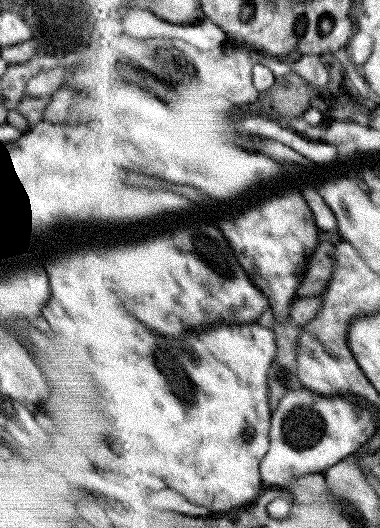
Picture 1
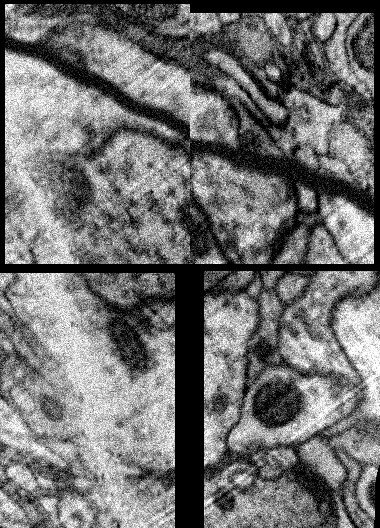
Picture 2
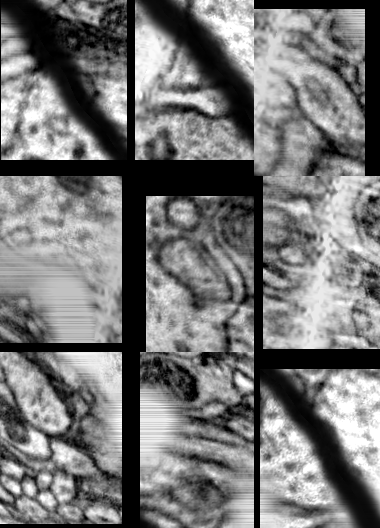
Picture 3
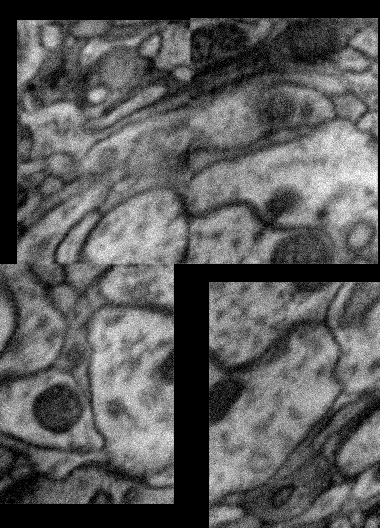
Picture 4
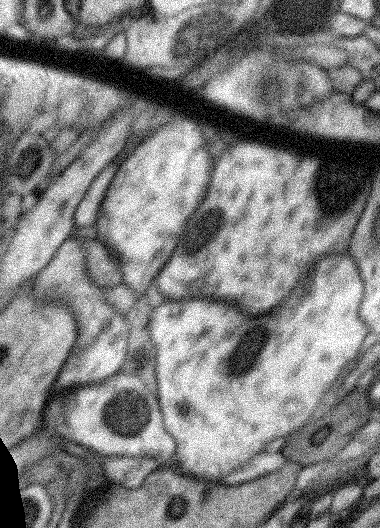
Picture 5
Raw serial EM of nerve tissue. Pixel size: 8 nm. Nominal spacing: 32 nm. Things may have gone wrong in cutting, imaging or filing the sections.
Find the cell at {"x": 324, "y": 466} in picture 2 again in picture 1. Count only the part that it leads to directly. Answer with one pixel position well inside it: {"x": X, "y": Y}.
{"x": 346, "y": 482}

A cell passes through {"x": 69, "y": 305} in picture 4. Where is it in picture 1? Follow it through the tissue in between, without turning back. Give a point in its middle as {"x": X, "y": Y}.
{"x": 304, "y": 310}

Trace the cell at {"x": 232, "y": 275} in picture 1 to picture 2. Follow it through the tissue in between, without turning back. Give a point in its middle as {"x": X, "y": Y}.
{"x": 131, "y": 209}

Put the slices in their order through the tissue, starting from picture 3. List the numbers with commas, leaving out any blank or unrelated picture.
3, 4, 5, 2, 1

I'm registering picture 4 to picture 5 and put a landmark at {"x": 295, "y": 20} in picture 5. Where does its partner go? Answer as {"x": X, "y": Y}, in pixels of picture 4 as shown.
{"x": 305, "y": 48}

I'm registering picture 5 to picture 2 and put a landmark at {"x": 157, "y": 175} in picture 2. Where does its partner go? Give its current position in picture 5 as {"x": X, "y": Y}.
{"x": 245, "y": 172}

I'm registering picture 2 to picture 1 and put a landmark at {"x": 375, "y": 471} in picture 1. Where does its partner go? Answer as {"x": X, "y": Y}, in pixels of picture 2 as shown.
{"x": 348, "y": 446}

